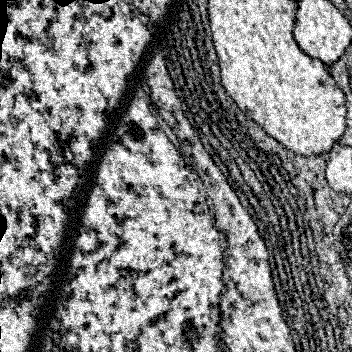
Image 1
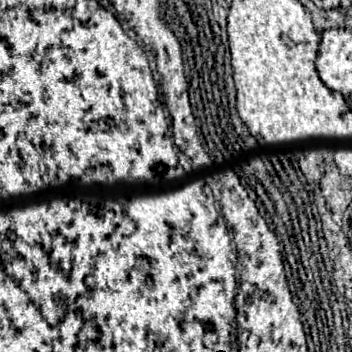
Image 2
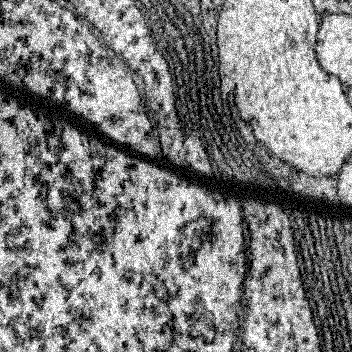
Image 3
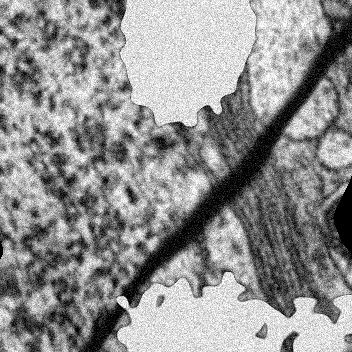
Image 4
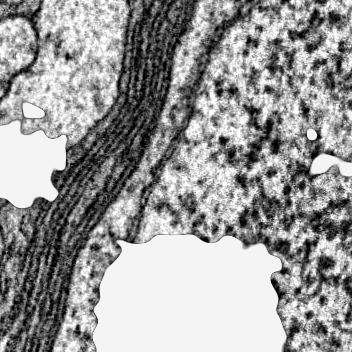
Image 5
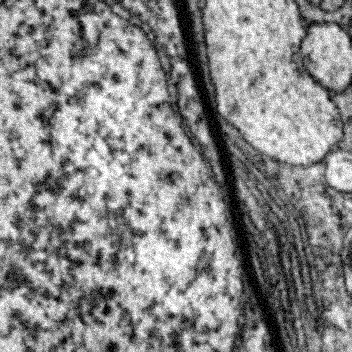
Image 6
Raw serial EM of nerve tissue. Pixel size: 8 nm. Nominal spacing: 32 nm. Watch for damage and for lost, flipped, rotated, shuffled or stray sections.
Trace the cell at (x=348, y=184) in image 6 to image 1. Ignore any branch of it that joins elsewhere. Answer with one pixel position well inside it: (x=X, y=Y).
(x=348, y=171)

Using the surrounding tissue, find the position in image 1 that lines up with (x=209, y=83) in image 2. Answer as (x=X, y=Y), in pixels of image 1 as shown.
(x=190, y=59)

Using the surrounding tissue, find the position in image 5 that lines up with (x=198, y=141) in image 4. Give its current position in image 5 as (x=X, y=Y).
(x=166, y=136)

